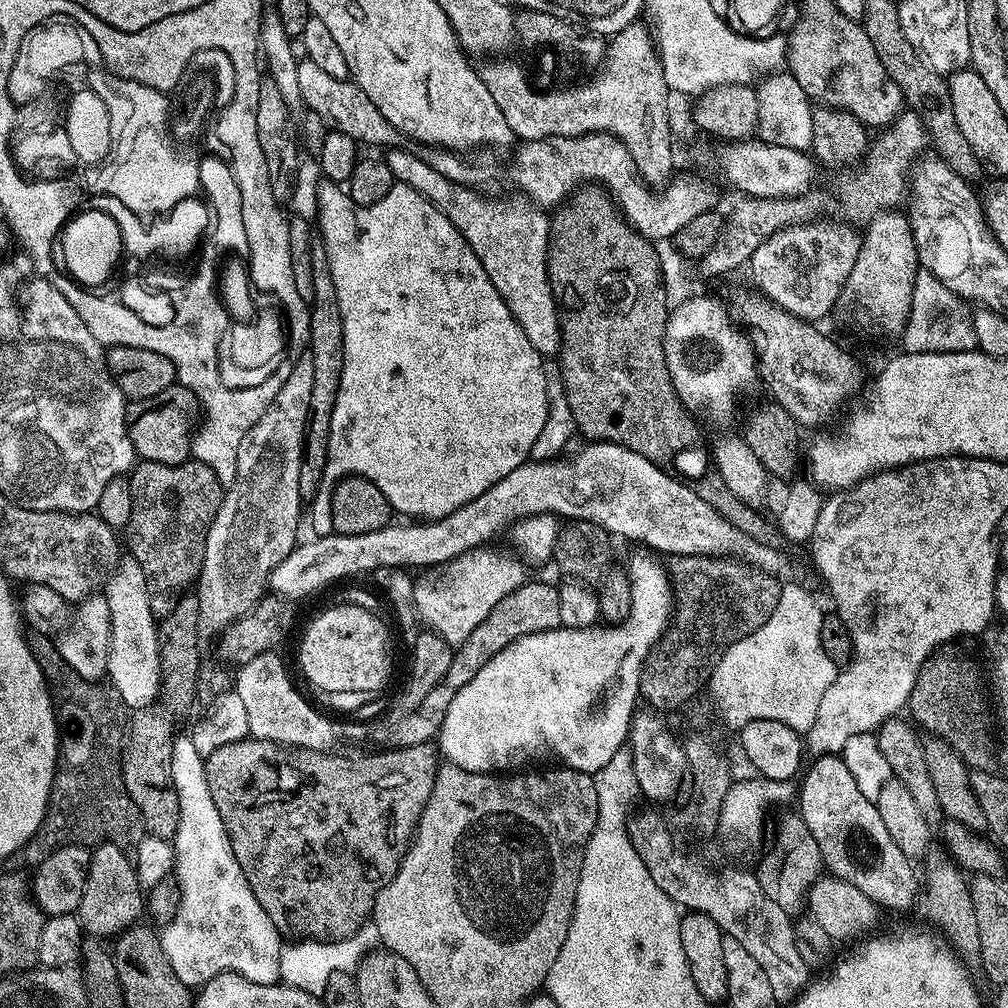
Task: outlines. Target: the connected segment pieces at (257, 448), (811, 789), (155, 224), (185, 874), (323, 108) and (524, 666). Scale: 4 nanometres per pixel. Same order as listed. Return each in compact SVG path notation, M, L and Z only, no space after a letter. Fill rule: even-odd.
M304 350L295 359L291 361L290 378L286 378L282 390L274 394L274 402L270 402L262 418L258 418L258 422L250 426L246 438L242 438L242 446L238 446L236 455L236 477L232 484L227 485L222 506L208 531L206 554L194 594L200 599L201 621L215 630L223 629L255 607L262 596L260 587L265 587L269 573L296 549L298 543L296 531L300 528L302 507L298 474L302 466L304 427L308 421L308 403L314 383L314 358Z
M820 754L803 773L804 781L800 784L800 817L810 826L810 834L814 834L814 842L818 842L818 850L823 867L833 876L839 876L846 882L853 883L873 903L886 904L890 908L908 908L916 896L916 872L912 869L913 861L902 850L898 850L898 842L890 838L886 825L882 822L882 814L878 814L876 801L865 798L862 790L854 783L850 770L846 770L846 762L836 754Z
M186 192L182 198L178 198L174 202L173 208L170 210L148 210L148 232L140 226L140 222L128 212L124 210L122 204L118 204L116 200L110 200L110 198L98 198L92 202L92 206L100 212L100 216L108 218L114 226L116 226L116 234L118 234L118 252L116 252L116 258L112 260L104 280L98 280L96 284L104 284L107 288L100 291L100 295L103 299L108 300L117 306L124 308L124 311L133 313L134 318L140 320L141 324L144 324L147 328L152 328L153 331L163 331L165 328L172 328L172 324L176 320L176 308L170 308L170 302L166 298L166 284L160 284L160 292L158 296L148 296L144 290L140 294L140 298L134 296L132 288L138 288L138 284L142 284L142 274L138 274L138 262L126 258L126 256L118 256L118 254L124 254L122 252L122 242L128 244L130 250L138 252L138 254L146 254L146 252L152 252L154 248L156 250L170 250L170 252L180 252L184 248L188 248L198 232L202 230L204 222L206 222L206 214L202 210L202 204L196 200L196 196L190 192ZM122 264L130 264L134 268L134 272L130 274L128 280L124 280L124 270L120 268Z
M182 734L182 736L177 735L172 741L172 777L174 778L174 790L178 794L178 810L180 811L178 830L174 837L174 847L176 850L174 879L179 884L180 888L180 908L177 910L177 913L174 914L172 920L163 925L162 931L159 933L159 938L162 950L166 954L170 966L174 970L174 974L192 990L199 989L201 984L205 984L207 980L223 972L237 972L259 984L277 983L277 981L280 980L282 933L280 929L274 926L274 922L270 922L266 910L262 910L262 906L258 906L258 898L254 898L254 890L250 890L250 882L246 882L246 874L242 870L242 866L238 866L238 858L234 858L234 850L230 846L230 838L226 834L226 826L222 822L222 814L218 814L218 806L214 806L214 798L210 798L210 786L206 786L204 757L200 756L199 752L194 747L194 742L191 741L188 734Z
M300 58L296 61L298 72L298 90L302 92L304 106L307 111L318 114L329 129L345 132L354 137L357 142L364 140L368 144L392 144L398 140L396 129L390 127L382 118L382 114L366 98L366 94L351 79L339 80L330 78L322 66L313 60Z
M633 605L630 606L629 617L624 620L623 624L602 628L601 632L596 626L552 628L549 632L536 632L532 636L523 636L510 646L506 646L506 650L494 654L494 658L490 658L490 662L486 662L486 666L482 666L482 670L478 670L478 674L474 674L474 678L470 678L470 682L466 682L466 686L462 686L458 690L458 694L454 694L454 702L450 702L450 710L446 710L446 718L442 722L438 737L438 748L443 759L447 763L462 766L462 770L495 773L497 770L511 769L508 767L518 763L520 756L526 755L528 751L536 752L539 748L549 748L560 759L557 761L563 762L567 767L577 768L579 772L589 774L600 772L602 766L606 766L606 762L610 762L610 758L614 758L614 754L618 754L625 747L632 718L638 711L636 700L638 704L641 699L640 672L643 670L644 660L647 658L646 650L653 650L651 646L644 644L646 626L644 626L644 620L636 620L636 607Z

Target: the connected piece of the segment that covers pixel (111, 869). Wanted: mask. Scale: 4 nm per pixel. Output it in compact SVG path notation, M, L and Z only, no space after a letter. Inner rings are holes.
M101 842L95 845L88 857L86 886L82 890L78 913L81 929L90 936L112 938L139 921L145 912L146 892L138 882L133 857L116 844Z

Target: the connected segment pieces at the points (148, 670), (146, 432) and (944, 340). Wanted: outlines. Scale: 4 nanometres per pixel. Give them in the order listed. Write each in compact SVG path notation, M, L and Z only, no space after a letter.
M131 558L121 559L102 594L108 599L112 623L108 679L129 709L143 709L140 708L143 704L150 703L159 692L162 692L162 673L160 647L156 637L158 617L150 610L150 598L142 566L138 566L138 562Z
M179 382L171 384L162 394L149 400L138 400L131 405L128 433L140 460L181 464L192 456L194 437L202 424L200 399Z
M919 267L911 292L911 306L908 319L902 331L901 347L908 353L962 352L976 348L976 335L972 328L971 307L967 301L948 290L944 283Z

